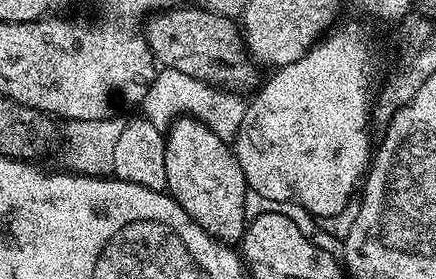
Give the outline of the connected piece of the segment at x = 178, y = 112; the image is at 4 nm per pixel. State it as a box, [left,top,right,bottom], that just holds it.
[139,69,246,141]

